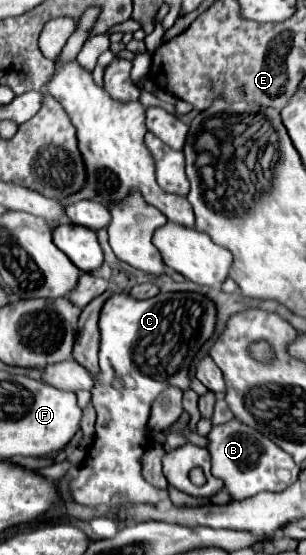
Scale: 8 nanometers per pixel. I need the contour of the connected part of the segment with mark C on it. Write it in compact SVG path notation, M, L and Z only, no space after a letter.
M115 292L107 298L107 302L103 304L101 308L101 316L99 316L99 334L101 334L101 340L99 340L99 366L101 366L101 374L97 374L97 380L95 380L95 388L91 390L93 394L93 406L97 410L97 422L95 422L95 442L93 442L93 450L89 452L89 456L85 458L83 466L77 470L75 478L71 480L71 494L75 498L75 502L83 504L83 506L123 506L123 504L157 504L161 500L167 500L169 494L167 490L155 490L155 486L143 482L143 476L141 476L141 466L139 466L139 458L143 456L145 452L145 426L147 426L147 418L149 418L149 412L151 412L151 402L155 400L155 396L159 396L159 392L163 392L167 386L179 386L183 390L189 388L189 366L195 358L195 354L199 352L199 348L211 338L215 330L215 304L203 296L203 294L195 294L195 292L161 292L157 294L155 298L149 298L149 300L137 300L133 298L129 292Z

